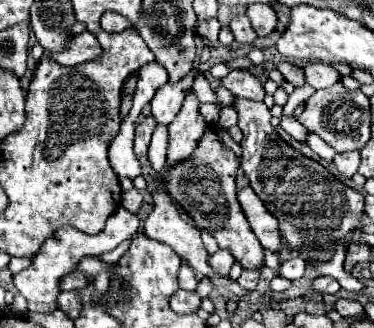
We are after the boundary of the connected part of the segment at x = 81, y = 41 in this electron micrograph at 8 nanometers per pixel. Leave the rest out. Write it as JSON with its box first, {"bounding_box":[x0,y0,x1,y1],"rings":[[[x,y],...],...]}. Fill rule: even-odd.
{"bounding_box":[49,32,101,66],"rings":[[[81,32],[73,36],[61,52],[49,54],[49,58],[61,66],[77,66],[85,60],[95,60],[99,54],[101,46],[97,44],[97,38],[91,32]]]}

